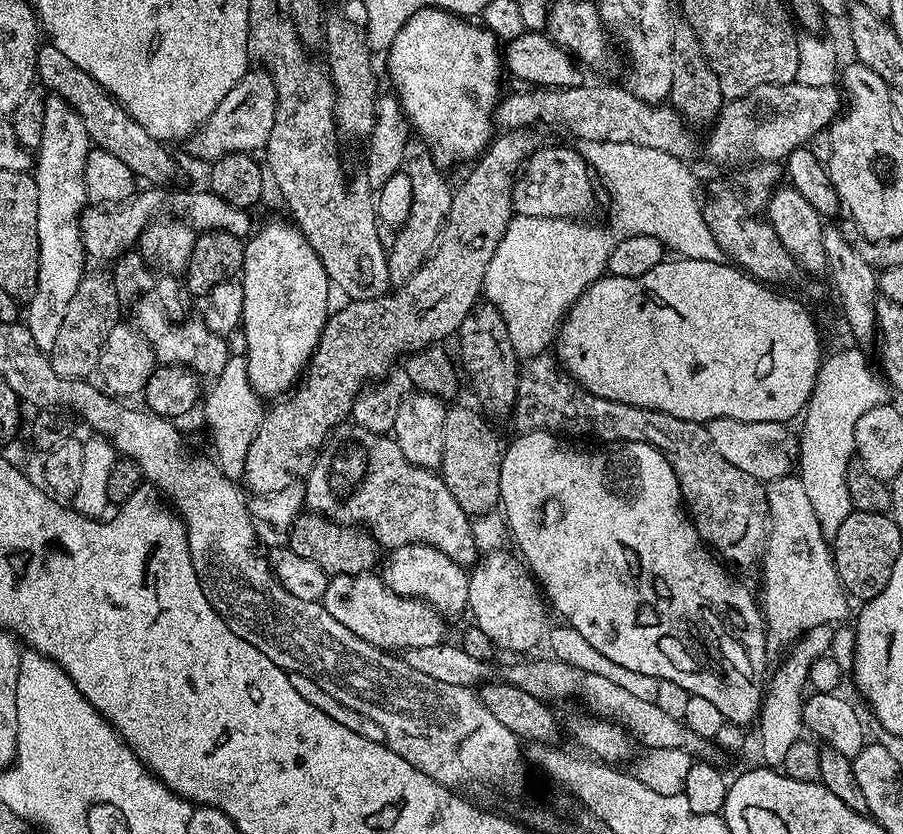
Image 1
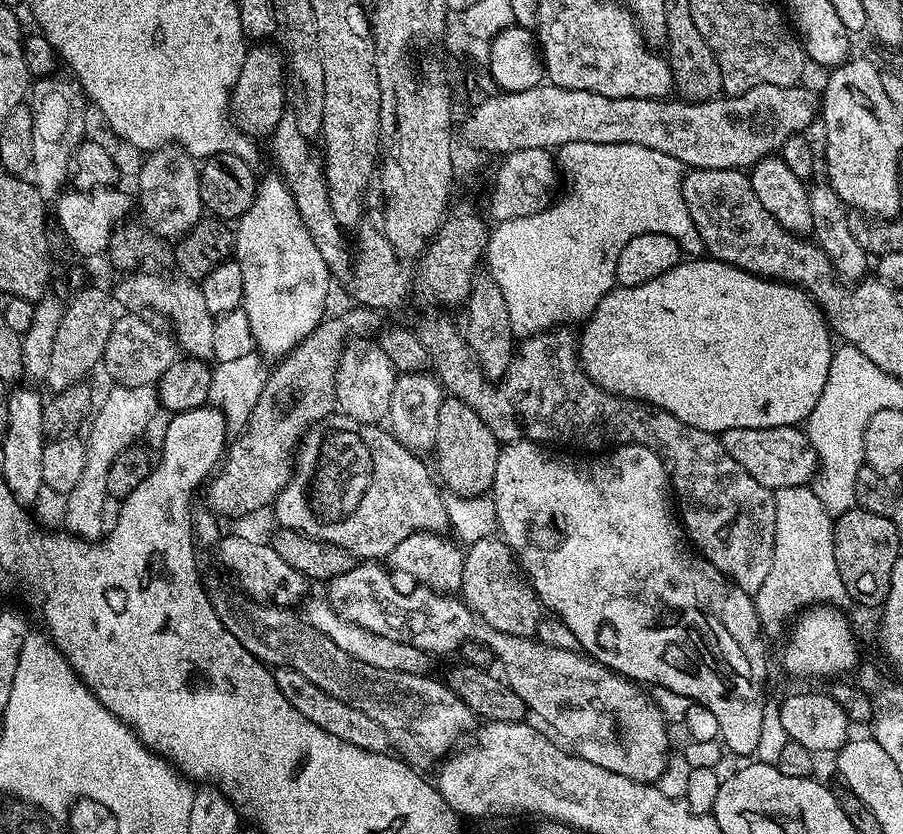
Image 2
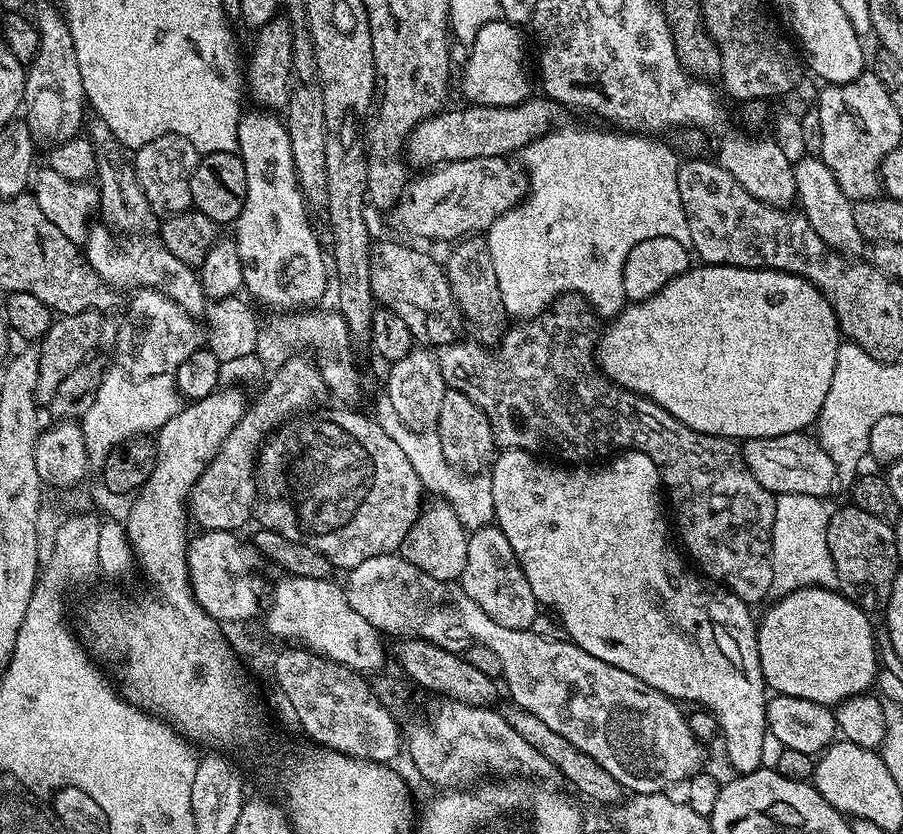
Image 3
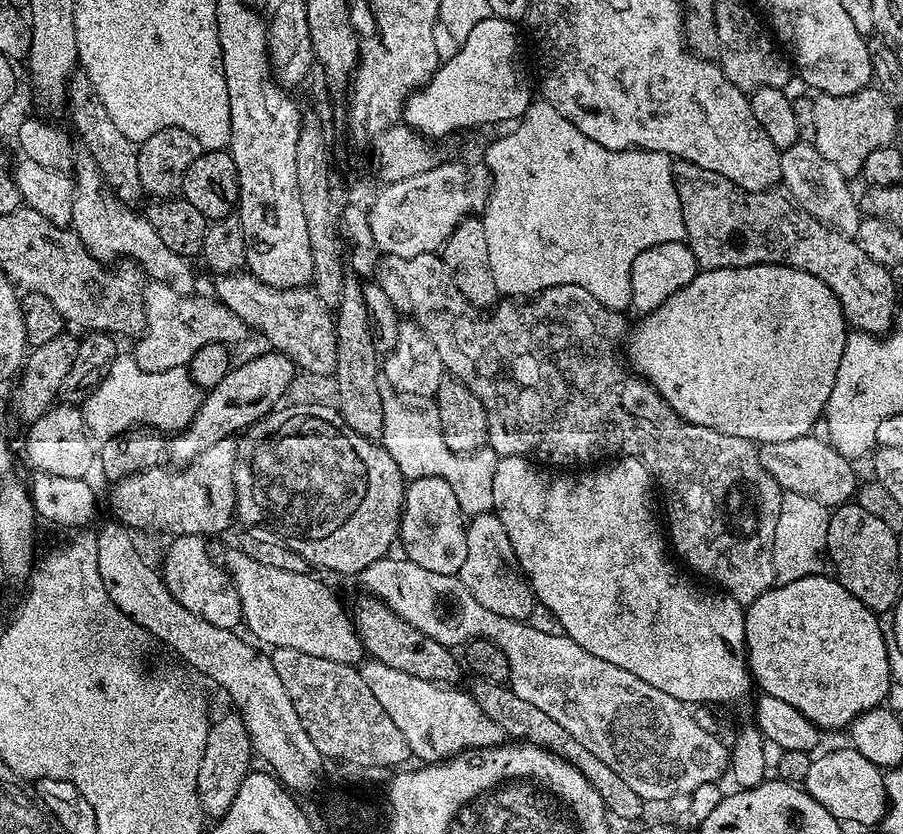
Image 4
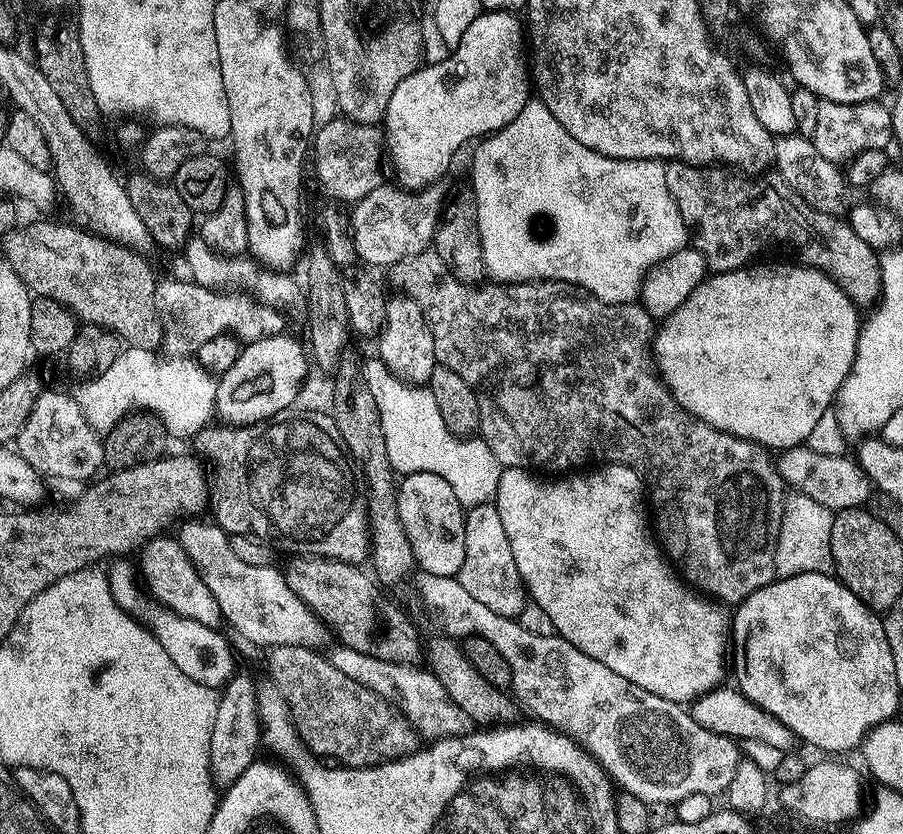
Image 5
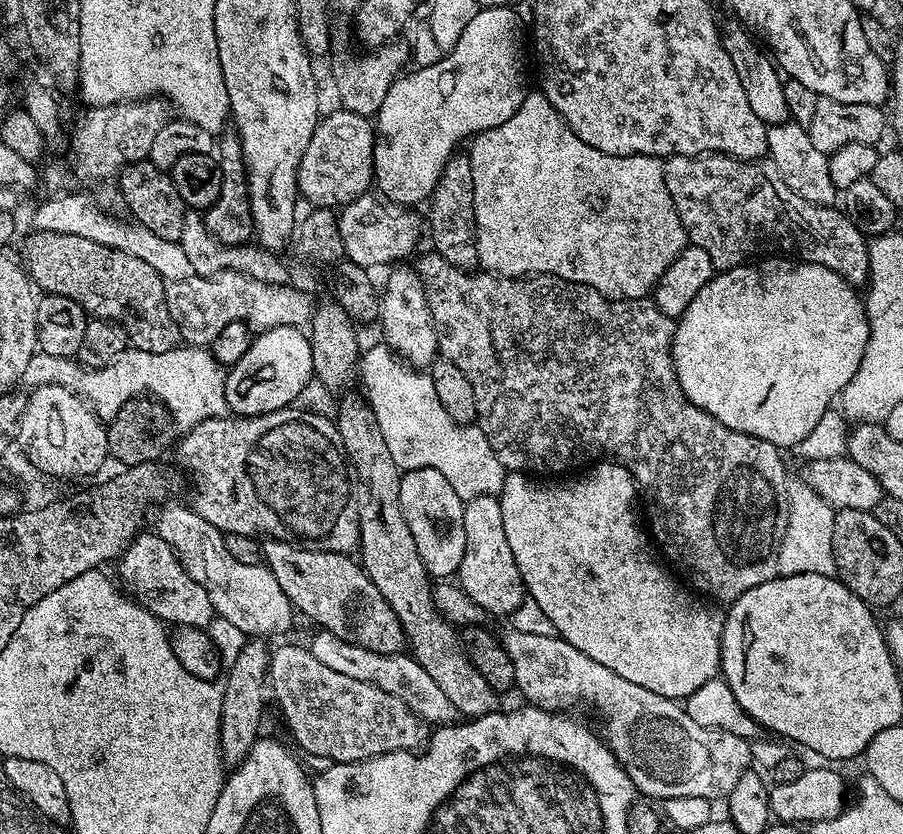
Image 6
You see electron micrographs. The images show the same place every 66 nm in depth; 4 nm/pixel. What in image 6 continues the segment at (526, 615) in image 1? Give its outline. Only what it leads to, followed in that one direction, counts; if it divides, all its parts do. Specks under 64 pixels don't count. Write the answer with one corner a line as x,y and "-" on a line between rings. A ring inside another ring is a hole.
478,496
467,501
462,526
466,526
466,554
462,554
458,573
461,590
489,617
511,617
526,599
526,589
518,562
514,562
514,554
510,551
510,542
506,542
499,499
496,496

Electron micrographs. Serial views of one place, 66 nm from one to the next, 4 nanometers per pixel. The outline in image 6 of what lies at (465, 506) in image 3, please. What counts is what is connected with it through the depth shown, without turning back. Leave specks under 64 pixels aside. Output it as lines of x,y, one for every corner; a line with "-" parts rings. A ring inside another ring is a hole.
377,342
372,349
367,349
366,360
368,356
368,392
366,391
367,399
370,401
370,407
374,410
374,414
378,418
378,426
382,430
382,438
386,438
386,447
390,450
390,455
393,456
394,462
401,470
410,468
433,468
438,470
438,474
446,477
446,482
450,482
450,486
454,486
454,494
458,494
458,498
462,501
470,501
478,496
496,496
502,490
504,485
504,477
506,470
502,466
502,462
498,462
498,458
494,454
494,450
490,446
490,442
486,438
484,431
475,423
459,424
454,422
446,414
446,410
442,410
442,402
438,402
438,394
434,394
434,386
432,385
432,377
427,371
417,370
411,364
404,363
399,356
395,355
391,348
383,342

